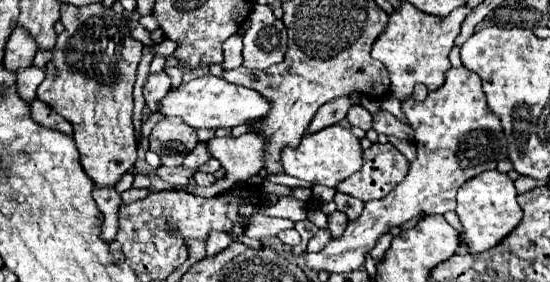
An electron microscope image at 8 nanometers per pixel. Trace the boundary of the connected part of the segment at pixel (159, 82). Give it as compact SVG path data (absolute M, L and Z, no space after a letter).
M154 72L148 74L146 84L144 84L144 98L146 98L146 106L150 110L156 112L158 108L158 100L162 100L170 90L170 76L166 72Z

